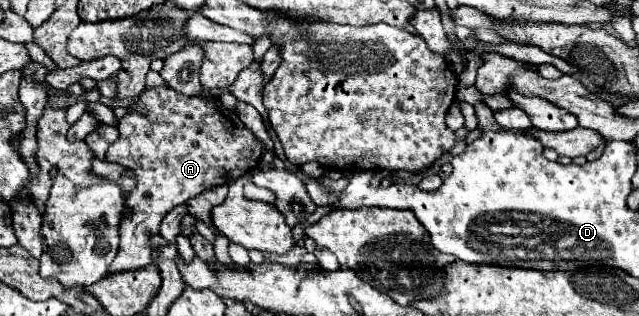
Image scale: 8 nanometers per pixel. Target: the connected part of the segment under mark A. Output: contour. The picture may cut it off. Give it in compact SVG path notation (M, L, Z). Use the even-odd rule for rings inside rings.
M168 86L144 88L138 102L134 102L126 116L118 122L118 132L120 138L108 148L104 160L130 170L134 174L132 178L136 180L136 190L124 194L126 206L128 210L132 210L132 214L128 214L128 218L120 222L120 250L110 266L110 272L136 270L148 266L152 262L152 242L148 242L148 234L158 234L162 218L174 206L188 202L206 188L234 182L246 172L258 168L260 158L264 154L262 142L254 136L252 130L242 126L236 110L224 108L218 98L214 100L202 96L184 96Z

